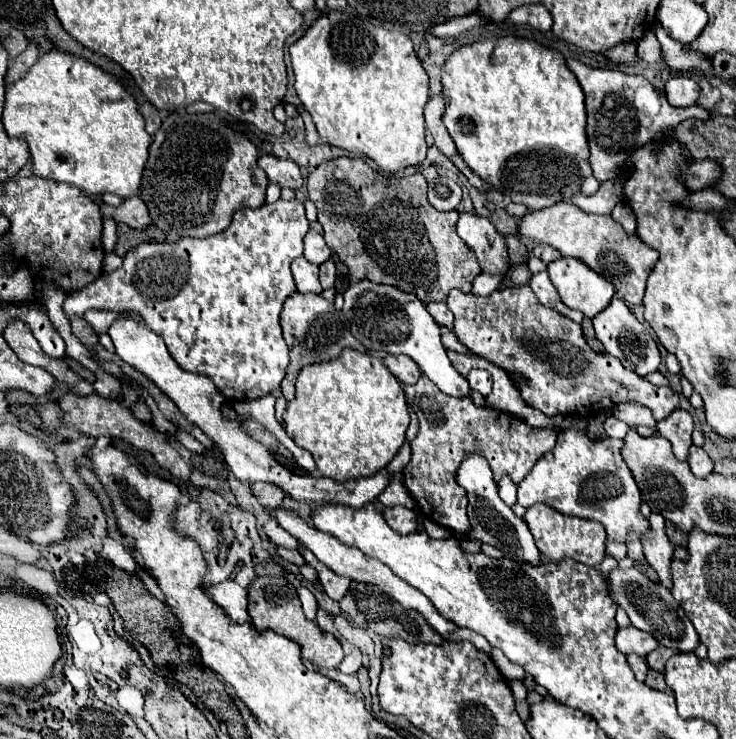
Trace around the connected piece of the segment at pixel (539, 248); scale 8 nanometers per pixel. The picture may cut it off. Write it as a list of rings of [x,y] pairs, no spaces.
[[[535,243],[535,247],[533,247],[533,251],[531,251],[535,257],[539,257],[539,259],[543,259],[545,263],[549,263],[549,261],[555,261],[557,257],[561,257],[561,253],[557,251],[557,249],[553,249],[553,247],[549,247],[549,245],[545,245],[545,243]]]

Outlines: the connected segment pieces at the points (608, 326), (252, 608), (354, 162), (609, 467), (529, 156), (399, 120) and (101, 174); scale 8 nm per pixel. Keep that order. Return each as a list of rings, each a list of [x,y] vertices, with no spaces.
[[[617,295],[613,297],[613,301],[605,307],[605,311],[601,311],[593,319],[593,327],[595,327],[597,339],[605,347],[605,353],[617,357],[625,365],[625,369],[635,371],[641,377],[647,375],[647,373],[657,371],[657,367],[661,363],[661,355],[659,355],[657,343],[651,337],[651,333],[645,329],[645,325],[641,325],[637,321],[637,317],[627,309],[627,305],[625,305],[625,301],[621,297],[617,297]]]
[[[285,577],[257,579],[255,583],[249,585],[249,617],[251,617],[251,625],[255,629],[259,629],[259,631],[271,629],[271,631],[299,643],[301,645],[301,657],[315,663],[315,665],[321,665],[323,669],[335,669],[343,661],[341,643],[333,635],[323,633],[313,621],[305,619],[297,591]]]
[[[337,157],[323,161],[307,177],[309,197],[317,205],[317,221],[323,225],[323,237],[333,253],[349,267],[353,279],[369,279],[381,285],[393,285],[401,291],[415,293],[421,303],[445,301],[451,289],[471,293],[481,265],[475,253],[457,237],[455,223],[459,213],[441,213],[427,201],[427,181],[421,173],[407,177],[387,177],[371,169],[363,159]]]
[[[567,427],[559,429],[553,451],[545,453],[529,475],[517,483],[517,503],[531,507],[535,503],[547,503],[565,515],[581,519],[593,519],[603,523],[609,541],[625,541],[627,531],[633,529],[637,535],[647,533],[649,521],[639,513],[641,495],[633,475],[625,461],[621,461],[621,439],[589,439],[585,429]]]
[[[497,37],[497,39],[487,39],[487,41],[479,41],[473,45],[465,45],[457,51],[453,51],[443,69],[441,69],[441,85],[443,85],[443,97],[445,97],[445,115],[443,115],[443,123],[451,135],[451,139],[455,141],[459,155],[463,157],[463,161],[481,177],[485,179],[491,187],[495,187],[497,191],[501,191],[503,195],[509,195],[511,201],[519,201],[523,199],[523,203],[529,203],[531,209],[545,209],[551,207],[559,201],[569,201],[569,197],[573,197],[573,193],[579,193],[581,189],[581,181],[585,177],[591,175],[591,167],[589,167],[589,145],[587,145],[587,133],[585,133],[585,97],[583,97],[583,89],[579,85],[579,81],[573,77],[573,73],[569,71],[565,57],[555,51],[555,49],[547,49],[537,41],[525,41],[519,37]]]
[[[329,11],[329,13],[323,13],[319,19],[315,19],[309,25],[309,29],[291,45],[289,53],[291,53],[293,71],[295,71],[295,91],[297,91],[297,97],[301,99],[303,107],[307,109],[307,113],[313,117],[313,123],[315,123],[315,127],[317,127],[317,131],[319,131],[319,135],[323,139],[327,139],[331,145],[337,145],[337,147],[341,147],[345,151],[371,157],[383,171],[389,171],[389,173],[397,173],[397,171],[401,171],[401,169],[405,169],[409,165],[419,165],[425,159],[427,143],[425,143],[423,107],[429,101],[429,77],[427,77],[425,69],[421,67],[421,61],[415,55],[411,39],[405,33],[389,31],[389,29],[383,29],[383,27],[375,27],[371,23],[361,21],[359,17],[349,15],[347,11]]]
[[[63,51],[43,53],[23,79],[7,85],[3,125],[9,137],[27,143],[29,153],[33,153],[31,163],[35,175],[71,183],[87,195],[115,193],[119,197],[131,197],[139,189],[151,145],[151,135],[145,133],[145,121],[135,99],[121,87],[121,83],[81,57]]]

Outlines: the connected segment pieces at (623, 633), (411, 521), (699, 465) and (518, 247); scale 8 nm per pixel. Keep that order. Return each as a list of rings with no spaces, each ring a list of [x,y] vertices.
[[[633,625],[617,629],[615,645],[617,645],[617,649],[619,649],[623,655],[637,653],[637,655],[641,655],[641,657],[645,657],[647,653],[651,653],[653,649],[657,649],[657,641],[655,641],[649,633],[641,631],[641,629],[633,627]]]
[[[397,505],[397,507],[383,507],[381,513],[383,513],[387,525],[393,531],[397,531],[399,535],[409,535],[409,533],[413,533],[417,529],[417,517],[407,507],[401,507],[401,505]]]
[[[691,445],[689,449],[687,463],[697,477],[707,477],[713,471],[713,461],[709,459],[709,455],[701,447],[695,447],[695,445]]]
[[[505,235],[505,245],[507,245],[509,261],[511,261],[513,265],[527,261],[527,247],[525,247],[515,235],[509,235],[509,237]]]

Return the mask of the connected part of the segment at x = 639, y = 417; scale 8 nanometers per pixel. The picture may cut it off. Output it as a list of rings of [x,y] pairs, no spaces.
[[[621,403],[619,407],[613,409],[615,417],[621,419],[621,421],[627,423],[631,428],[634,428],[637,425],[649,425],[655,429],[655,421],[649,413],[649,409],[646,407],[641,407],[641,403]]]

